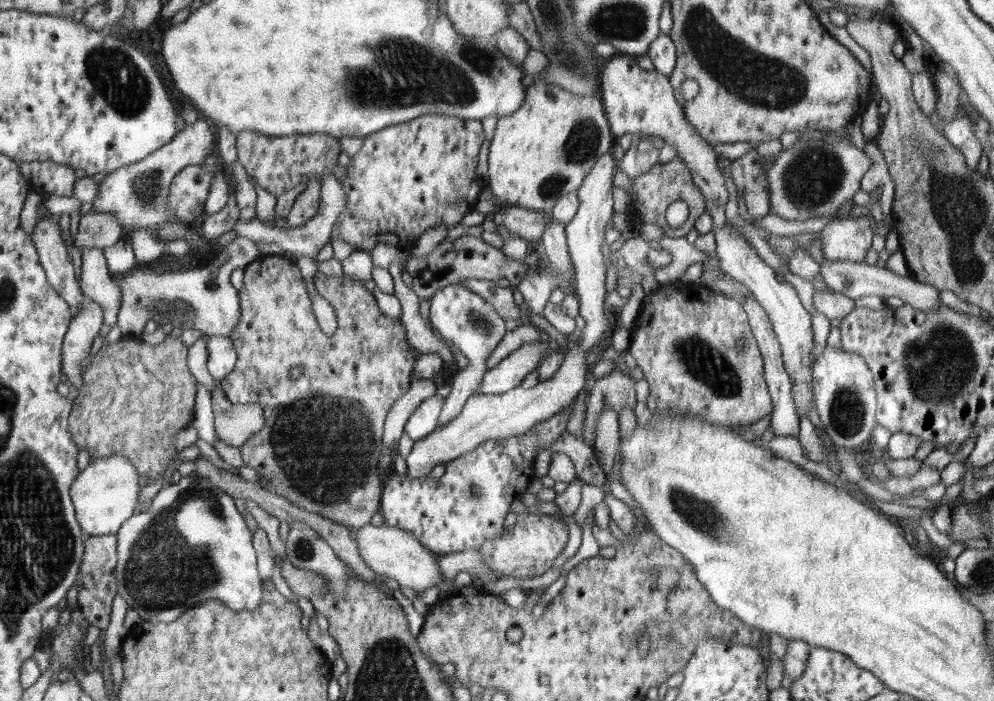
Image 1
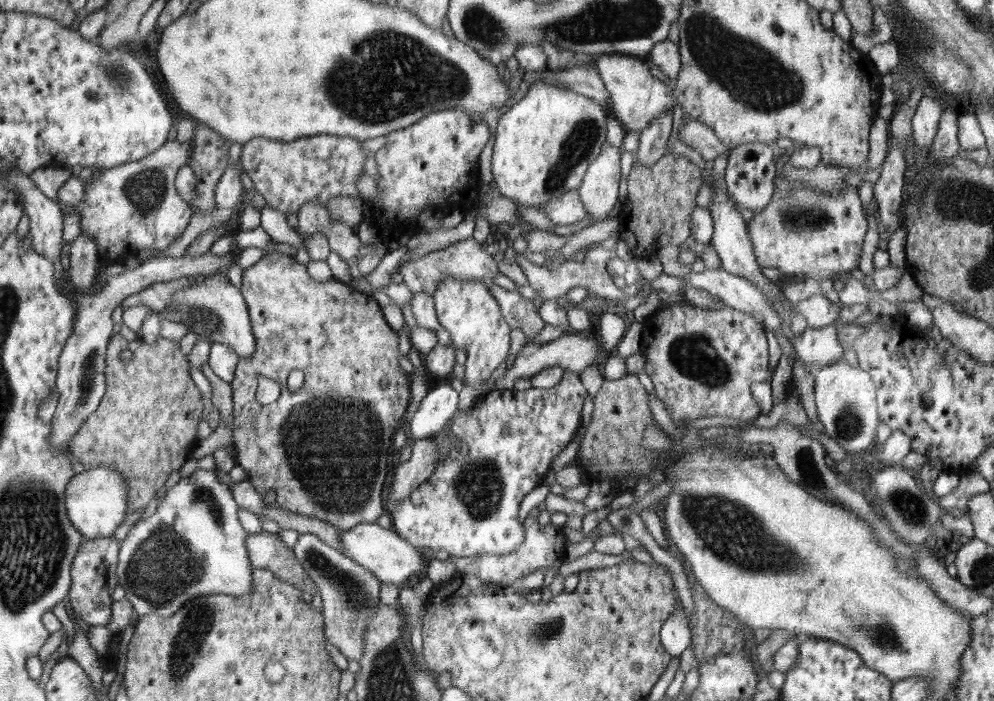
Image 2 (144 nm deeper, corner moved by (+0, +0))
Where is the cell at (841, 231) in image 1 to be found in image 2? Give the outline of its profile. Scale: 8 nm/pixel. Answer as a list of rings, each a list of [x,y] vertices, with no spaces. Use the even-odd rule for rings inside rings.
[[[781,178],[775,180],[775,192],[769,204],[763,210],[753,212],[751,220],[747,222],[747,236],[759,266],[777,268],[785,276],[785,280],[791,282],[801,282],[815,276],[831,280],[833,274],[849,274],[859,260],[865,234],[867,234],[867,220],[859,202],[859,194],[855,190],[845,188],[837,196],[827,196],[817,190],[811,190],[805,184],[793,184],[791,188]]]

